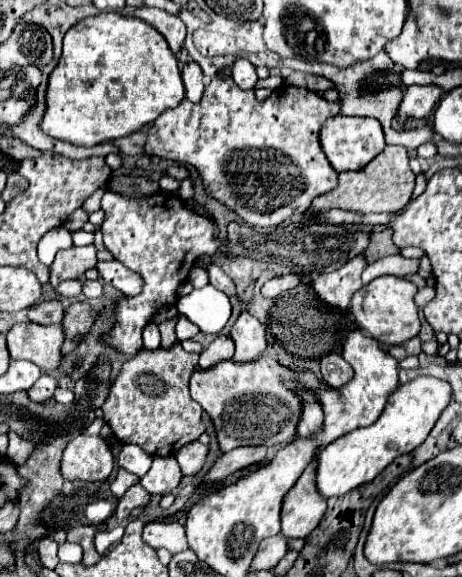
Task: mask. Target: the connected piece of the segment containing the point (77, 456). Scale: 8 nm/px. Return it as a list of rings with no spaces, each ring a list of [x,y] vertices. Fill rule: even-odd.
[[[78,435],[62,455],[62,477],[66,481],[102,481],[112,473],[112,467],[112,451],[98,435]]]

